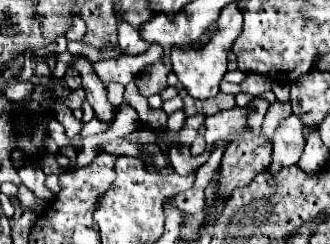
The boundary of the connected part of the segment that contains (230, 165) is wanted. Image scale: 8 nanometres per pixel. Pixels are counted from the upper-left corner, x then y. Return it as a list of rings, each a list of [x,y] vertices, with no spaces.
[[[235,141],[229,143],[221,163],[219,191],[223,193],[223,197],[229,197],[229,193],[237,187],[249,185],[255,173],[271,165],[271,155],[273,155],[273,145],[239,147],[235,145]]]

